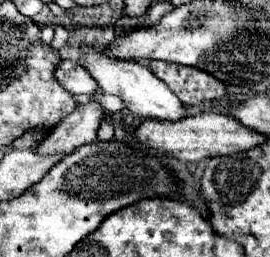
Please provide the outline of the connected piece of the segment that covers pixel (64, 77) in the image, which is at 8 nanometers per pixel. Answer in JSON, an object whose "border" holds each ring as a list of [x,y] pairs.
{"border":[[[61,60],[55,74],[57,74],[57,80],[63,84],[63,88],[67,88],[73,96],[75,94],[93,96],[97,90],[97,82],[85,72],[85,68],[81,68],[71,60]]]}

